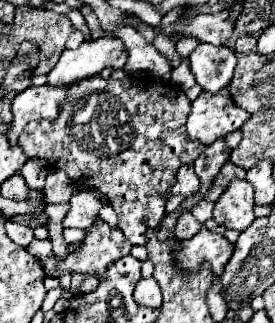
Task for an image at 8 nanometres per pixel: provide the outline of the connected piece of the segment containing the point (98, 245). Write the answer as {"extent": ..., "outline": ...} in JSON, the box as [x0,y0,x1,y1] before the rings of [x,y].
{"extent":[60,220,132,278],"outline":[[[98,220],[88,230],[82,246],[76,252],[70,252],[64,262],[60,262],[60,268],[70,272],[94,274],[100,278],[114,260],[128,256],[130,250],[132,244],[124,238],[120,230]]]}

